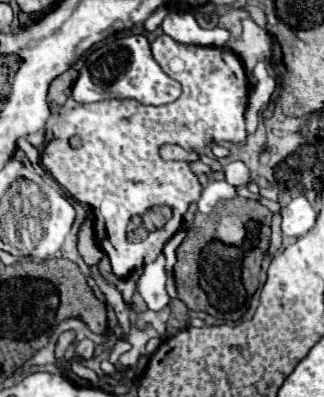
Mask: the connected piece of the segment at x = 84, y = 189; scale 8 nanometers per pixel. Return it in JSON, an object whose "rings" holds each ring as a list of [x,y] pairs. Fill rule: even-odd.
{"rings":[[[161,34],[155,38],[151,44],[153,58],[157,64],[175,80],[183,84],[183,94],[165,106],[143,106],[137,104],[135,100],[101,100],[95,104],[81,104],[69,112],[61,112],[55,116],[67,118],[71,122],[71,132],[53,132],[53,138],[45,145],[41,153],[42,166],[53,176],[53,178],[81,204],[87,204],[97,220],[97,226],[103,224],[105,234],[99,234],[99,244],[111,258],[113,272],[121,278],[131,274],[133,270],[143,268],[145,264],[153,262],[167,240],[181,228],[183,214],[187,212],[191,202],[197,202],[201,196],[201,186],[197,176],[189,170],[187,162],[165,162],[159,156],[159,148],[167,142],[179,144],[187,150],[197,150],[207,144],[207,140],[213,138],[213,142],[245,142],[247,130],[245,130],[245,108],[247,108],[247,98],[249,98],[249,84],[247,84],[247,74],[243,70],[241,60],[237,54],[233,54],[229,48],[215,48],[215,46],[191,46],[191,44],[181,44],[173,40],[167,34]],[[77,136],[81,146],[73,148],[69,146],[69,139]],[[153,206],[169,206],[173,210],[173,216],[167,220],[167,224],[161,230],[151,232],[141,244],[129,244],[127,240],[127,224],[131,216],[141,215],[145,210]]]}

